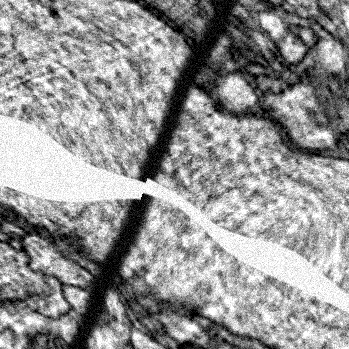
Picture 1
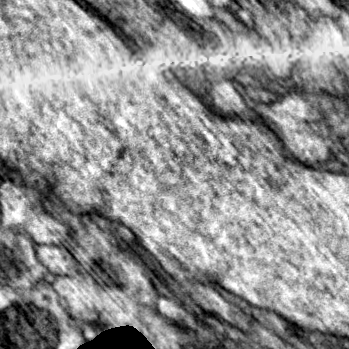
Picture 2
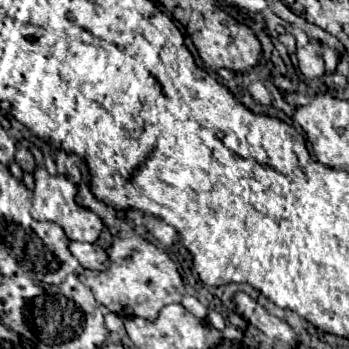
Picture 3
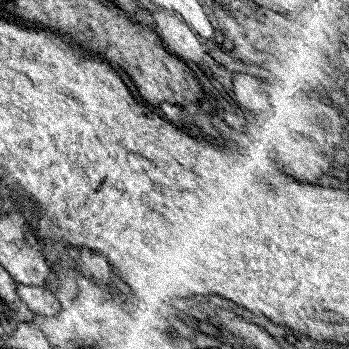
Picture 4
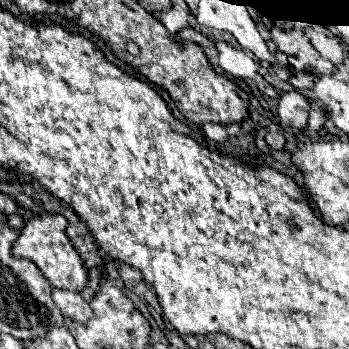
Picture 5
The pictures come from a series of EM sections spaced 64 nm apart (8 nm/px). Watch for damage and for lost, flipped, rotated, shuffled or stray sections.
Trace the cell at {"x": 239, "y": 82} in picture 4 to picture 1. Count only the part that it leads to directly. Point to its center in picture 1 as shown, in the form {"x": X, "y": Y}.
{"x": 293, "y": 50}

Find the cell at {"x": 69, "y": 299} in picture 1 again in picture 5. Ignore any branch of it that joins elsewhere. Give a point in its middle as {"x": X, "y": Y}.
{"x": 73, "y": 305}

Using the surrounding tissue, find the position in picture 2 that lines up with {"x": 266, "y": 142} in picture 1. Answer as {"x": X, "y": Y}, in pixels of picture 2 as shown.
{"x": 258, "y": 148}

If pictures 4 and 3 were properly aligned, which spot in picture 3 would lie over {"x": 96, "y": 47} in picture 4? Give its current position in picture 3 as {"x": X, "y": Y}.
{"x": 164, "y": 4}

